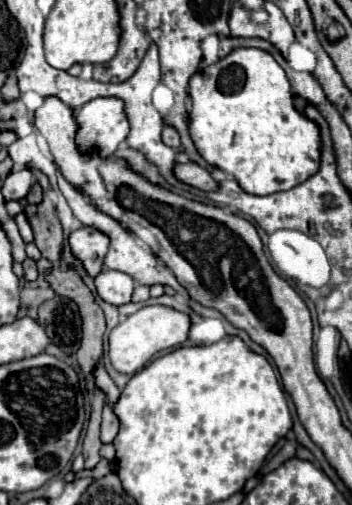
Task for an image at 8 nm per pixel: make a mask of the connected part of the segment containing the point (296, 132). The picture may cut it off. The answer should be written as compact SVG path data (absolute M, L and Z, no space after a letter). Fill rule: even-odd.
M244 47L230 51L230 55L222 57L222 59L216 61L214 65L210 65L210 67L206 67L206 69L202 69L202 71L198 71L198 73L194 73L194 75L190 77L188 95L190 95L192 107L190 107L190 113L188 113L188 119L186 119L186 121L188 121L188 131L190 131L190 137L192 137L198 153L200 153L212 167L218 167L220 171L232 175L246 193L250 193L250 195L270 195L270 193L286 191L286 189L292 189L292 187L300 185L302 181L306 181L306 177L314 175L314 173L318 171L318 157L320 157L320 153L318 153L318 125L314 125L314 121L306 119L302 113L298 113L298 111L294 109L294 105L292 105L290 81L288 81L284 69L276 63L276 59L274 59L270 53L266 53L266 51L262 51L262 49L244 49Z

